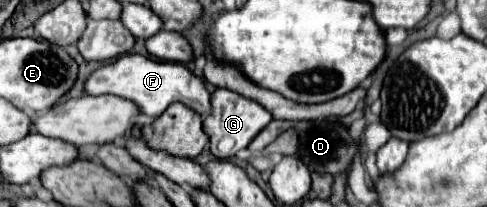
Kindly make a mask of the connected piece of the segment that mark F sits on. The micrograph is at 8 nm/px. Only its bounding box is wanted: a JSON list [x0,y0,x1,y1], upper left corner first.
[84,53,210,117]

